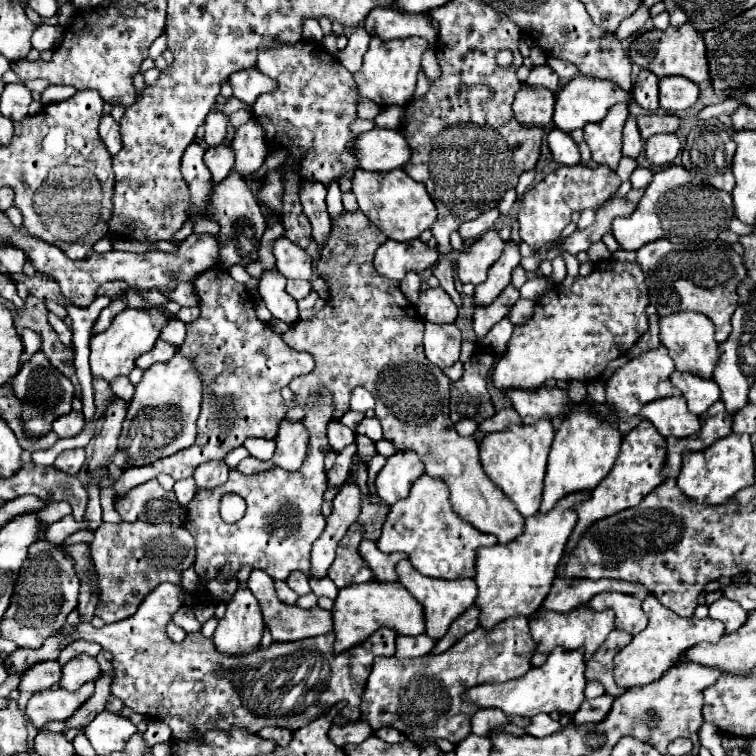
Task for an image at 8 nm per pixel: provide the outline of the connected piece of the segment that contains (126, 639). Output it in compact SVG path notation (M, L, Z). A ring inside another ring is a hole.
M160 584L154 592L146 596L146 600L140 604L138 612L130 616L128 620L106 624L104 628L94 628L92 624L78 624L76 632L70 632L62 648L76 640L94 640L104 650L110 650L114 654L114 670L118 672L118 680L112 682L112 694L118 696L124 706L132 708L134 712L140 712L144 716L158 718L166 722L172 728L172 738L176 740L190 740L192 738L192 726L198 728L200 734L208 730L228 730L232 726L248 728L250 732L260 732L264 726L280 726L280 728L292 728L298 730L304 724L310 724L318 716L326 714L334 704L346 700L346 708L340 712L340 724L356 722L360 718L360 696L366 688L368 674L372 670L372 662L376 656L394 656L396 652L396 632L390 628L380 628L380 632L374 632L364 644L354 646L352 650L334 654L334 634L328 632L324 636L294 640L294 642L274 642L268 648L258 648L256 652L250 652L246 656L240 656L236 660L244 660L242 664L236 662L236 668L222 668L220 664L212 662L212 650L216 650L212 638L202 636L200 632L190 634L184 638L184 642L176 644L166 636L166 624L172 620L172 614L176 612L176 602L182 598L182 590L174 584ZM288 696L296 696L292 704L286 704Z

